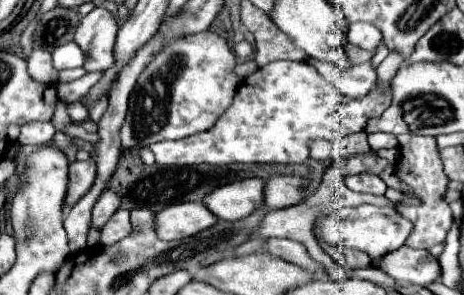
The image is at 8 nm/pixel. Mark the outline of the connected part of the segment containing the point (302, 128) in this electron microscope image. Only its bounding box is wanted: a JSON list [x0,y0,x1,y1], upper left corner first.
[149,61,391,165]

